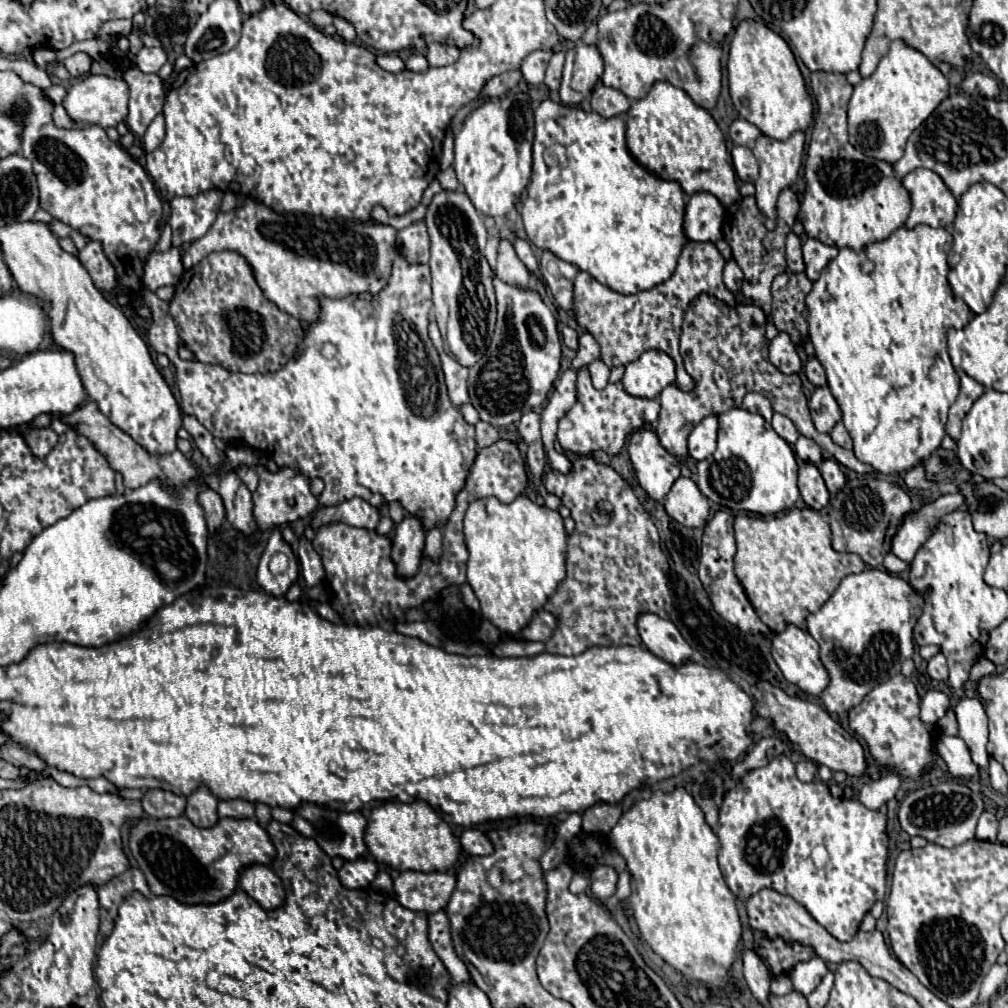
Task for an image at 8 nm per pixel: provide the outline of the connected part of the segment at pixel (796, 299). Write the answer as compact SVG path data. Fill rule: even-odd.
M783 272L773 280L771 320L779 332L787 332L795 344L807 338L807 308L805 298L811 292L811 282L805 272Z

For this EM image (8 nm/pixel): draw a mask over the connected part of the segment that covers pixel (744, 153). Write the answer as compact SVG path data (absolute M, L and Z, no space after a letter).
M735 146L731 150L731 158L733 158L733 168L743 182L755 182L759 178L759 164L757 164L751 148Z

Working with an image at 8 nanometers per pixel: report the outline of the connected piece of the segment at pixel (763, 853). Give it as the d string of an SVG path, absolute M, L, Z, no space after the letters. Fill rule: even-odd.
M777 756L773 762L769 762L765 768L759 768L759 770L751 770L747 772L735 788L731 788L725 798L723 798L723 804L721 804L721 810L719 810L719 824L717 824L717 838L719 838L719 866L721 866L721 872L725 876L725 882L729 886L729 890L739 896L741 900L745 900L745 892L747 896L761 890L761 888L773 888L781 894L787 894L791 896L793 900L797 900L801 906L805 906L805 910L831 934L835 936L837 940L845 942L845 940L851 940L855 936L855 932L859 930L859 924L863 920L863 916L871 910L871 906L877 901L882 901L887 892L887 814L883 810L869 810L865 808L861 802L855 802L855 800L849 800L849 798L833 798L831 792L829 792L829 786L825 782L809 782L809 784L803 784L797 776L795 776L795 764L787 758L787 756ZM815 846L827 846L827 852L829 852L829 862L823 866L823 868L817 868L813 864L813 858L811 858L811 850Z

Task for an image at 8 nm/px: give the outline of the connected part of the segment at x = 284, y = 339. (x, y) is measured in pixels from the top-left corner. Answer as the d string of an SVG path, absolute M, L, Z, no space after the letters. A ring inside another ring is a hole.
M229 250L211 252L197 266L183 274L181 282L175 286L175 298L169 302L169 314L179 328L179 338L183 346L193 350L199 362L221 364L227 370L245 374L267 374L281 370L287 364L287 360L297 354L297 346L305 338L301 322L289 316L287 312L279 310L271 300L265 298L247 258Z

